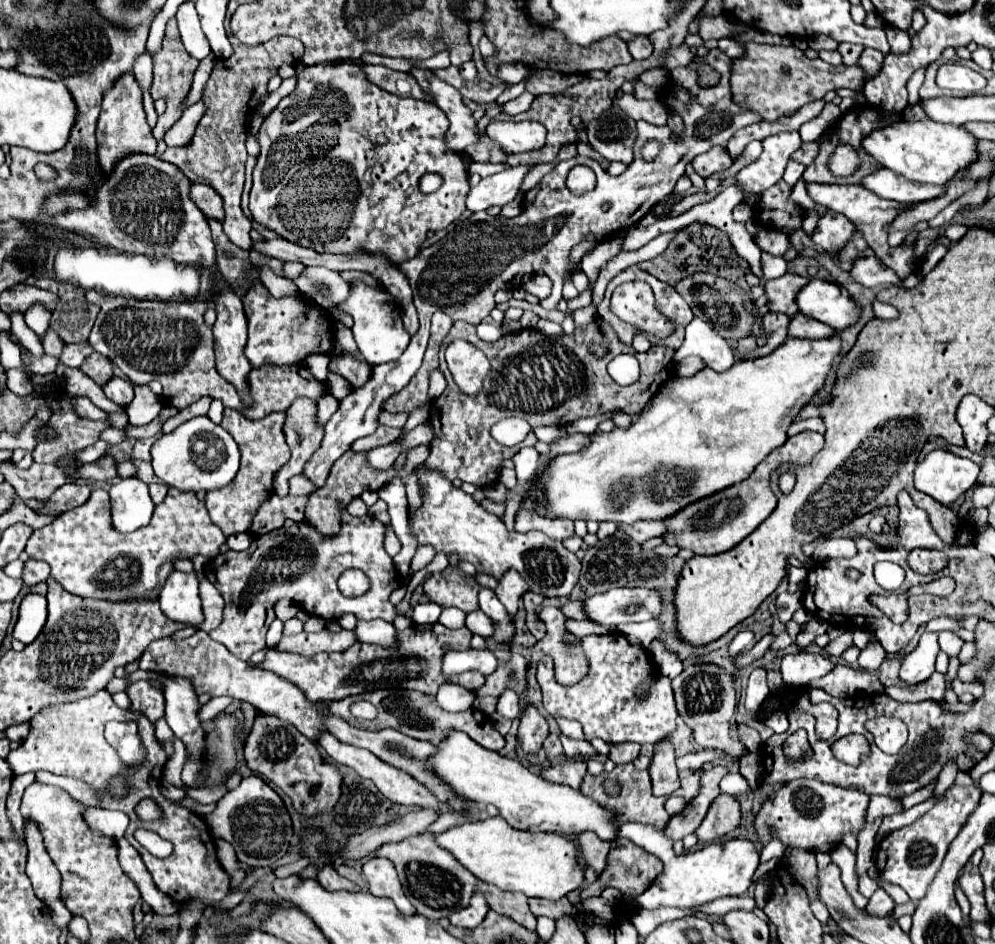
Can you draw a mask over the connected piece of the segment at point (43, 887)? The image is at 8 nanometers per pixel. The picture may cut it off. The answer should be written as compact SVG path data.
M31 821L25 823L27 829L27 847L29 847L29 857L27 857L27 877L33 883L35 895L43 903L53 903L61 895L61 877L59 871L55 869L53 861L49 859L47 851L43 849L43 839L39 837L39 829L31 825Z

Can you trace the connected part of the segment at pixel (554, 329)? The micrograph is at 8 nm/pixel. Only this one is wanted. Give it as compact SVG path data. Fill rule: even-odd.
M539 319L537 325L535 325L537 331L541 333L547 333L547 335L555 335L555 333L561 333L561 325L559 323L553 323L553 321L547 321L547 319Z

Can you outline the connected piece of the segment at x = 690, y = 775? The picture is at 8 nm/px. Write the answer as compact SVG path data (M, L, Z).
M679 771L681 787L677 789L677 795L685 801L693 801L695 793L699 791L699 773L701 771Z

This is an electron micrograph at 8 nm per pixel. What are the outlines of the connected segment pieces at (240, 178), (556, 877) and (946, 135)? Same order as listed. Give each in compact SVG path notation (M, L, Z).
M229 29L229 41L235 49L233 57L227 61L219 61L223 67L215 67L205 89L203 89L203 103L207 107L203 119L197 125L193 143L189 149L167 149L163 153L163 159L173 163L179 171L185 173L185 177L193 183L207 183L211 185L223 199L225 219L223 229L229 235L229 239L245 249L251 251L251 221L241 211L241 191L245 181L245 141L247 141L247 123L251 111L255 111L259 99L267 95L267 81L277 73L279 65L283 63L297 63L303 55L301 41L295 41L291 37L277 37L271 39L271 45L267 49L275 49L275 53L251 53L251 47L239 43L239 39L233 37Z
M489 817L485 821L453 827L435 835L435 841L451 851L465 869L475 873L475 877L505 891L521 891L527 897L557 901L581 889L585 883L585 865L579 859L577 845L569 837L513 829L503 817Z
M899 121L891 127L879 129L865 137L865 151L875 157L883 167L919 183L945 185L957 177L957 173L965 171L979 159L977 153L977 137L967 133L965 127L935 123L935 121Z

